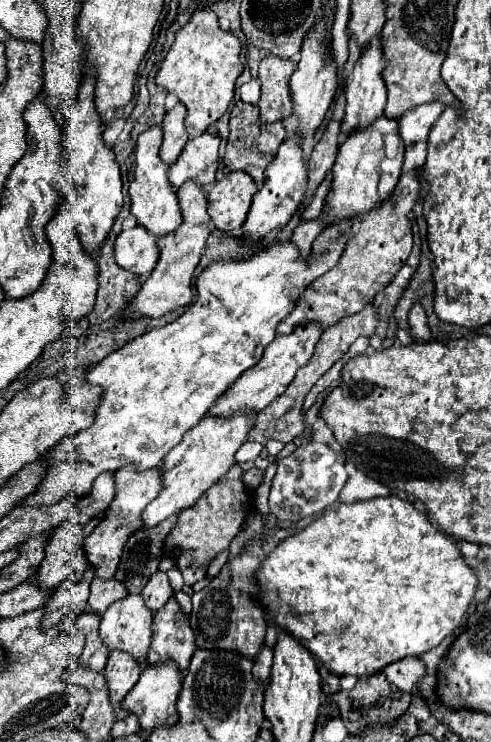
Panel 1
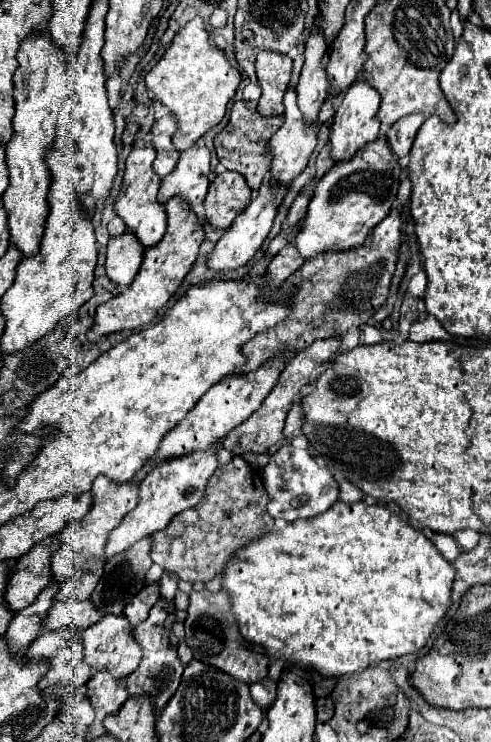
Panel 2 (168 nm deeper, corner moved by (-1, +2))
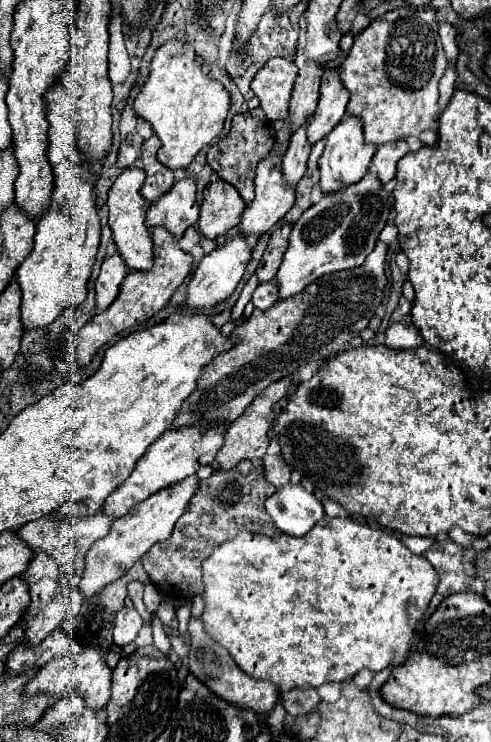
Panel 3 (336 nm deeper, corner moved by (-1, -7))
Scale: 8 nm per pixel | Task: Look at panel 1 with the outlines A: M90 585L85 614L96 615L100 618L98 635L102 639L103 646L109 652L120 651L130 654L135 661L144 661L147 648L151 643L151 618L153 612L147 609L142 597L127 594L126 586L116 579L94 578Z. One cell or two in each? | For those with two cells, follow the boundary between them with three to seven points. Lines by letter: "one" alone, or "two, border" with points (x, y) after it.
A: two, border (127, 596), (115, 601), (100, 618)

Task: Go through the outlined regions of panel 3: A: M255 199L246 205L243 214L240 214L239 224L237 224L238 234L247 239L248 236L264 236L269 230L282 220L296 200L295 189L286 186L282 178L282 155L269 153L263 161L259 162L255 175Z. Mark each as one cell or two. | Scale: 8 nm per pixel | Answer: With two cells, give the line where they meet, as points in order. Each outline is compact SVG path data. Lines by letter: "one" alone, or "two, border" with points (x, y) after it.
A: one

